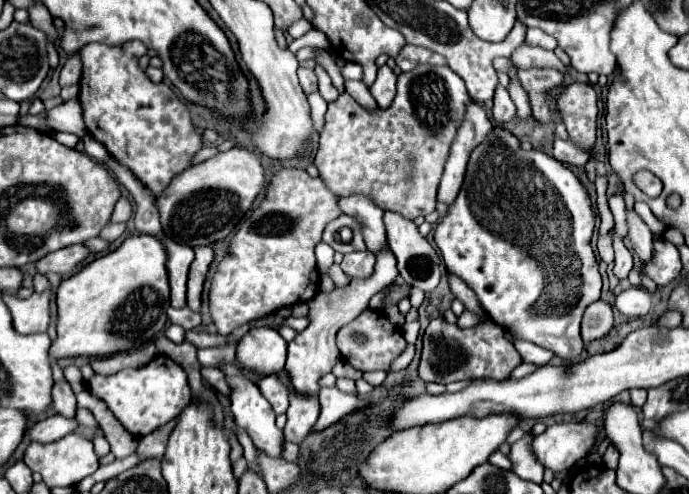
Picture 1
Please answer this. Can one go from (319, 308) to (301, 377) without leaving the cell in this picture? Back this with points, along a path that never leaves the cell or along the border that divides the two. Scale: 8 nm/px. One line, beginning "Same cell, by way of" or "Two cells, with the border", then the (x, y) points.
Same cell, by way of (308, 360)

